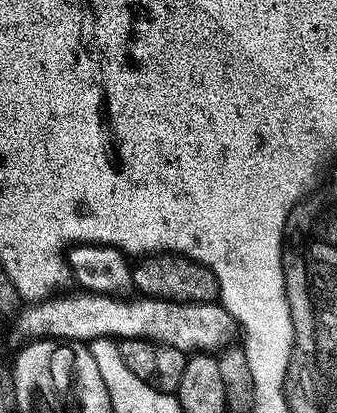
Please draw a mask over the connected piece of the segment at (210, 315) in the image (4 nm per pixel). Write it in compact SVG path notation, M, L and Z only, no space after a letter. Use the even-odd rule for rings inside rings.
M76 290L70 296L54 294L44 300L30 303L29 308L22 307L16 313L17 332L22 341L55 339L62 342L92 342L116 338L122 340L154 340L163 346L175 346L175 350L186 354L213 354L224 349L230 343L229 335L235 332L233 319L224 307L217 302L171 302L170 300L156 300L150 296L141 296L137 300L121 300L117 294L102 294L88 290Z

